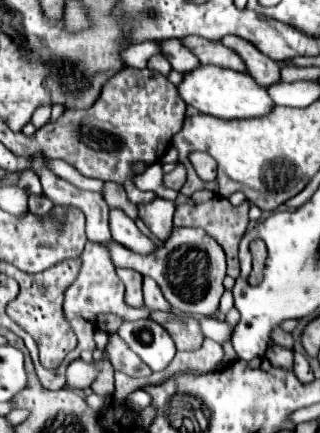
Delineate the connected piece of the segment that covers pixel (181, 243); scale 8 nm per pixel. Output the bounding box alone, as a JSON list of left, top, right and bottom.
[108,228,226,316]

